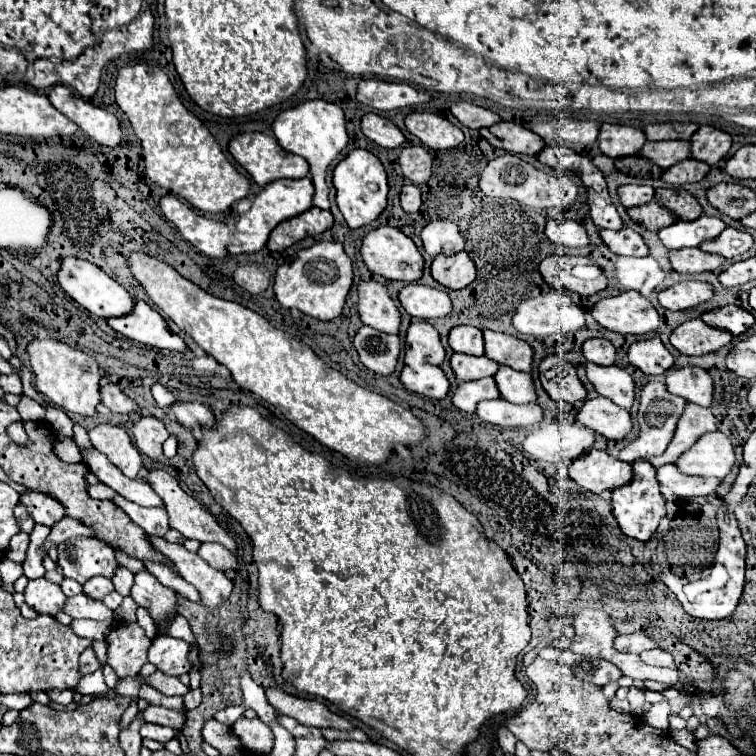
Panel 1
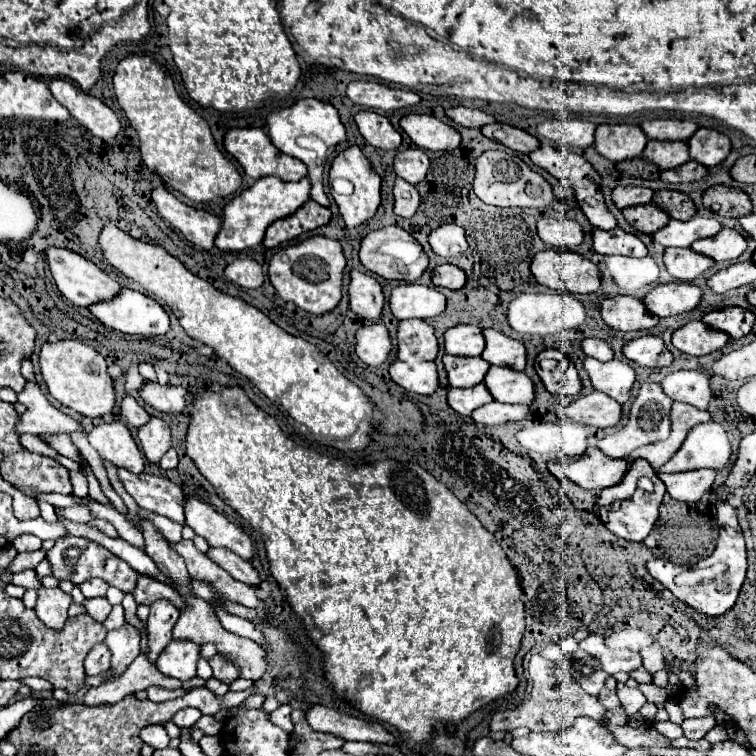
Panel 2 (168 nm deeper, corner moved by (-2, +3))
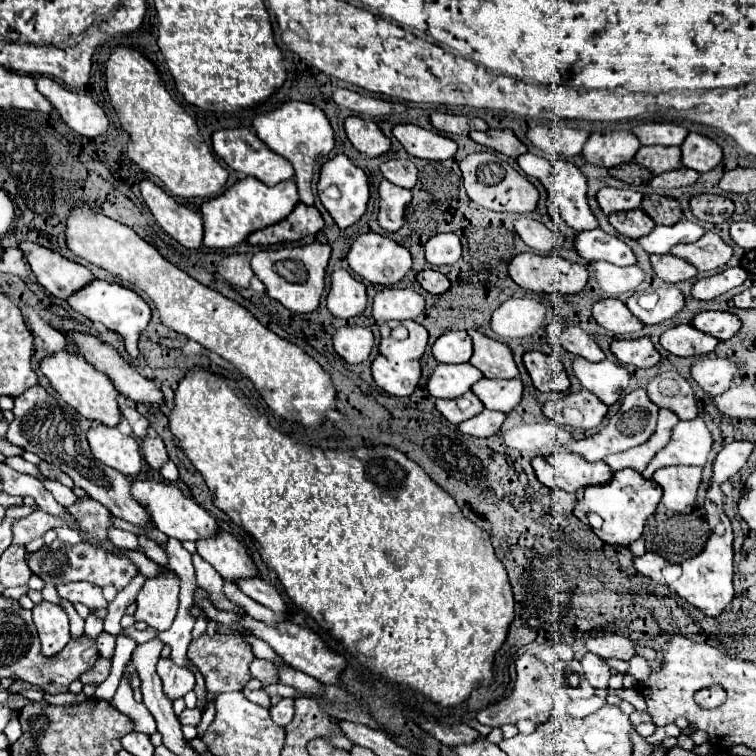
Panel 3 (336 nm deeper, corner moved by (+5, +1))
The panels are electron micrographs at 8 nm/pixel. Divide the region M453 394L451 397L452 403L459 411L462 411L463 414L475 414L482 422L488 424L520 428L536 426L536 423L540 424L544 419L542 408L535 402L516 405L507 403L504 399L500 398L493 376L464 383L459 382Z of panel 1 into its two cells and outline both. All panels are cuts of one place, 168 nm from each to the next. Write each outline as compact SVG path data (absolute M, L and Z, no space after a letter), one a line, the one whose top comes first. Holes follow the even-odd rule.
M493 376L464 383L459 382L453 394L452 403L463 414L475 414L477 405L481 401L500 398Z
M502 398L481 401L475 415L488 424L517 428L536 426L544 419L542 408L535 402L516 405Z

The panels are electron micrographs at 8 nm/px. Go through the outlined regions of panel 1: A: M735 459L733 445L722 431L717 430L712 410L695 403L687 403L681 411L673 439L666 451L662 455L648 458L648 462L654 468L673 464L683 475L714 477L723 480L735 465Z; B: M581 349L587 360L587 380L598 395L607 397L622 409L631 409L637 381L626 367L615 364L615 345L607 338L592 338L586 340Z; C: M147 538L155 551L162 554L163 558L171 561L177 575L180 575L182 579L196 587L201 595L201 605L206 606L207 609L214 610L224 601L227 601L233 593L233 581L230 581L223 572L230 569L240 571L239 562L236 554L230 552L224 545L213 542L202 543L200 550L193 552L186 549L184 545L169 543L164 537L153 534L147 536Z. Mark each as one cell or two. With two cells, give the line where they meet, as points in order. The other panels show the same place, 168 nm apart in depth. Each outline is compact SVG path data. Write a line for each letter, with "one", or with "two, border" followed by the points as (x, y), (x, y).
A: two, border (717, 430), (703, 434), (673, 464)
B: two, border (587, 362), (591, 361), (601, 365), (614, 364)
C: two, border (197, 551), (212, 567), (222, 572)

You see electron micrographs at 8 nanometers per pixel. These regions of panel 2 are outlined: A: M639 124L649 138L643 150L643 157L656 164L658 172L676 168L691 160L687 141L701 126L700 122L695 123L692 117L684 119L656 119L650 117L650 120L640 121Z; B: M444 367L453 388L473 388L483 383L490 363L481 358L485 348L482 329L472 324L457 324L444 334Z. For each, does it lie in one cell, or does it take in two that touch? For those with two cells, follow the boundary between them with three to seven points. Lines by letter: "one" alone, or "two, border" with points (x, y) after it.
A: two, border (649, 140), (682, 140), (686, 142)
B: two, border (446, 354), (463, 356), (480, 356)

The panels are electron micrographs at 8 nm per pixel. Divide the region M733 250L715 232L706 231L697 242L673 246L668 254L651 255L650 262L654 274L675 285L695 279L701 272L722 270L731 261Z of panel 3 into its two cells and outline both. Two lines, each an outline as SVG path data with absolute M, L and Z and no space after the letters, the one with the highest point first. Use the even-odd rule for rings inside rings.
M706 231L697 242L682 243L673 246L670 253L676 258L682 258L697 268L698 273L706 271L718 272L731 261L734 249L726 244L715 232Z
M653 254L650 256L650 262L654 274L663 282L675 285L682 281L695 279L698 276L698 270L689 262L682 258L676 258L673 254Z

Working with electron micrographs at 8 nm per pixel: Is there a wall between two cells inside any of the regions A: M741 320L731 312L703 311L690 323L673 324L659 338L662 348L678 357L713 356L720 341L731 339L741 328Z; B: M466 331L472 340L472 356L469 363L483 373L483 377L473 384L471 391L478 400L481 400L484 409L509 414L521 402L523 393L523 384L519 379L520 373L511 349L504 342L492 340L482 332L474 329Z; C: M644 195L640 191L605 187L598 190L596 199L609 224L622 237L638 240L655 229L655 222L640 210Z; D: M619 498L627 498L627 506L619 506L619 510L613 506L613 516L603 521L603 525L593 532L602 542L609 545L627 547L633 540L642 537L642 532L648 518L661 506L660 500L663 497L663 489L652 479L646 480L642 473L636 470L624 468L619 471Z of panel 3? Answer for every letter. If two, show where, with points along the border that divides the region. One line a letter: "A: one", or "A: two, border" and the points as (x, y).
A: two, border (689, 323), (699, 330), (712, 335), (719, 341)
B: two, border (483, 377), (501, 378), (518, 377)
C: two, border (639, 208), (634, 207), (624, 211), (615, 211), (607, 215)
D: one

